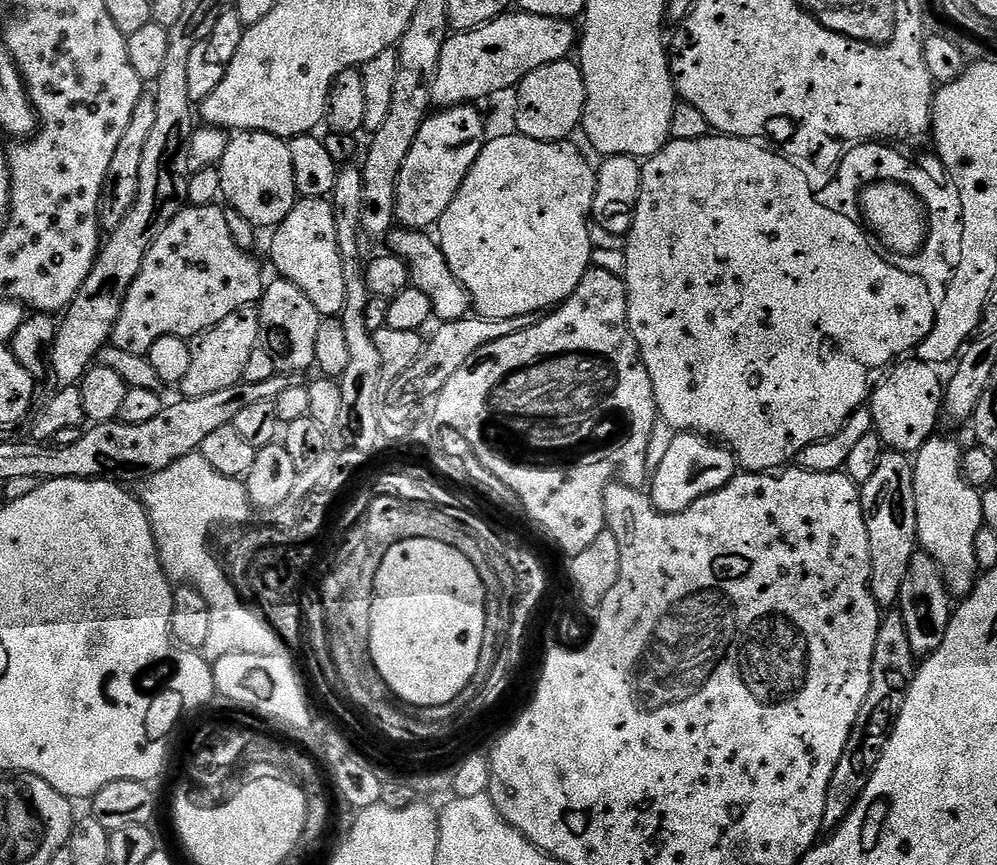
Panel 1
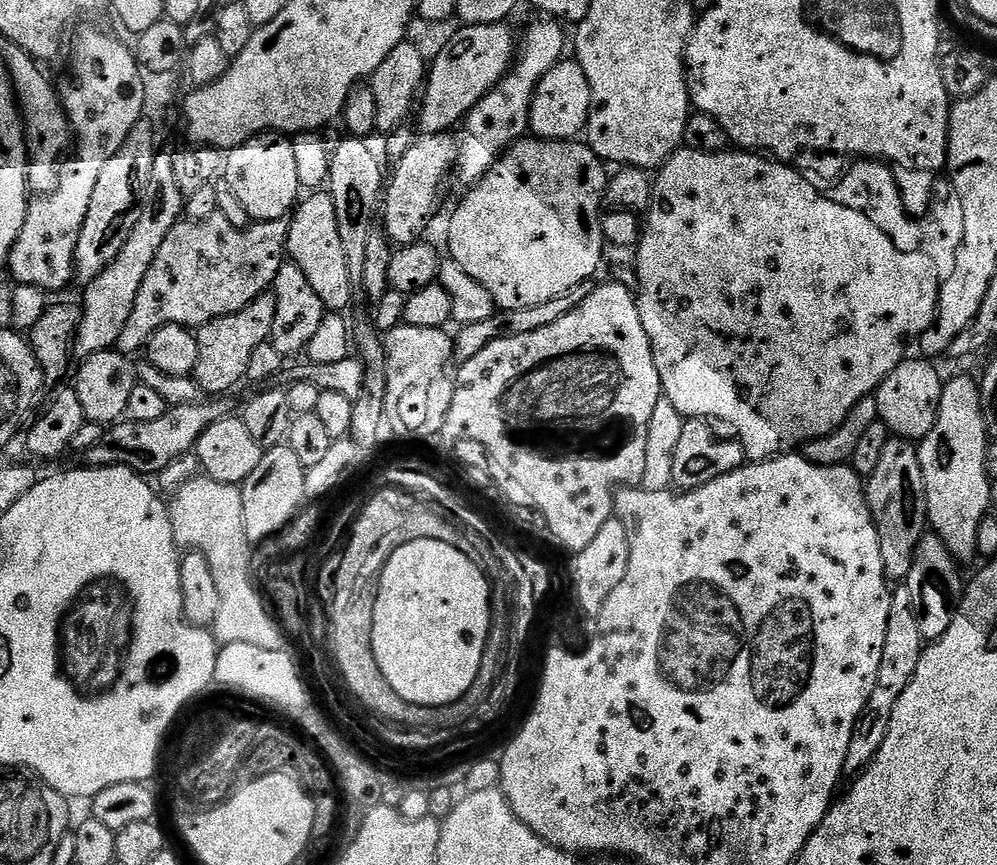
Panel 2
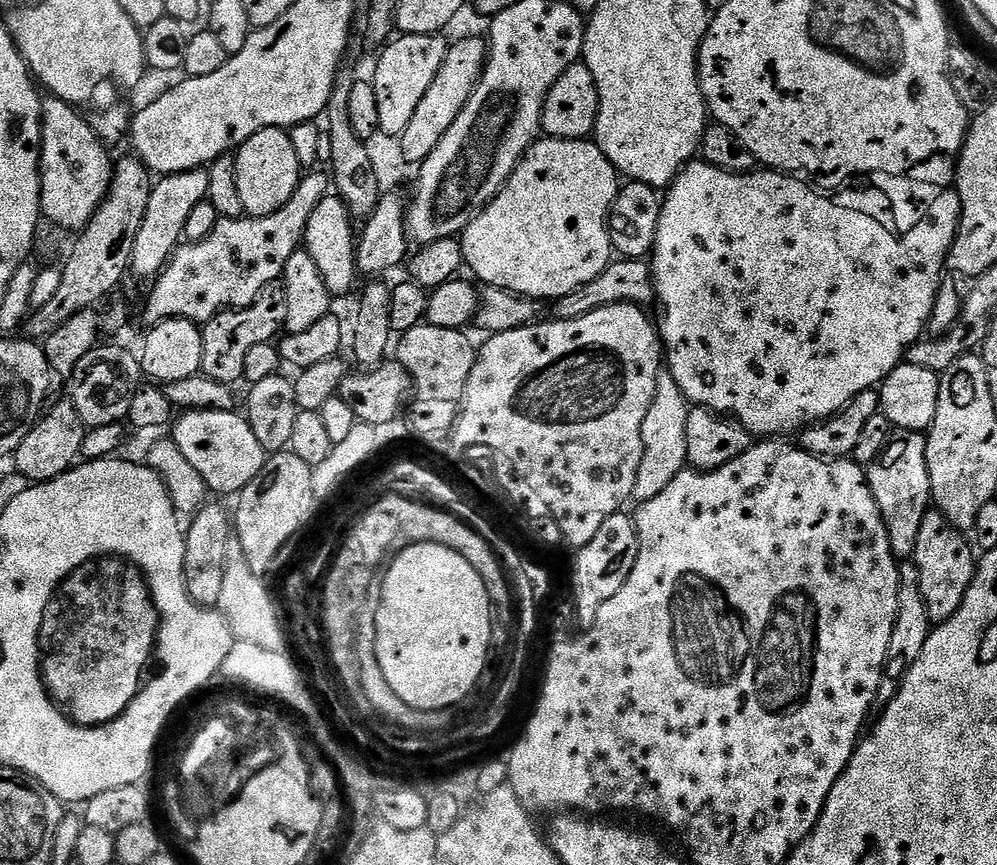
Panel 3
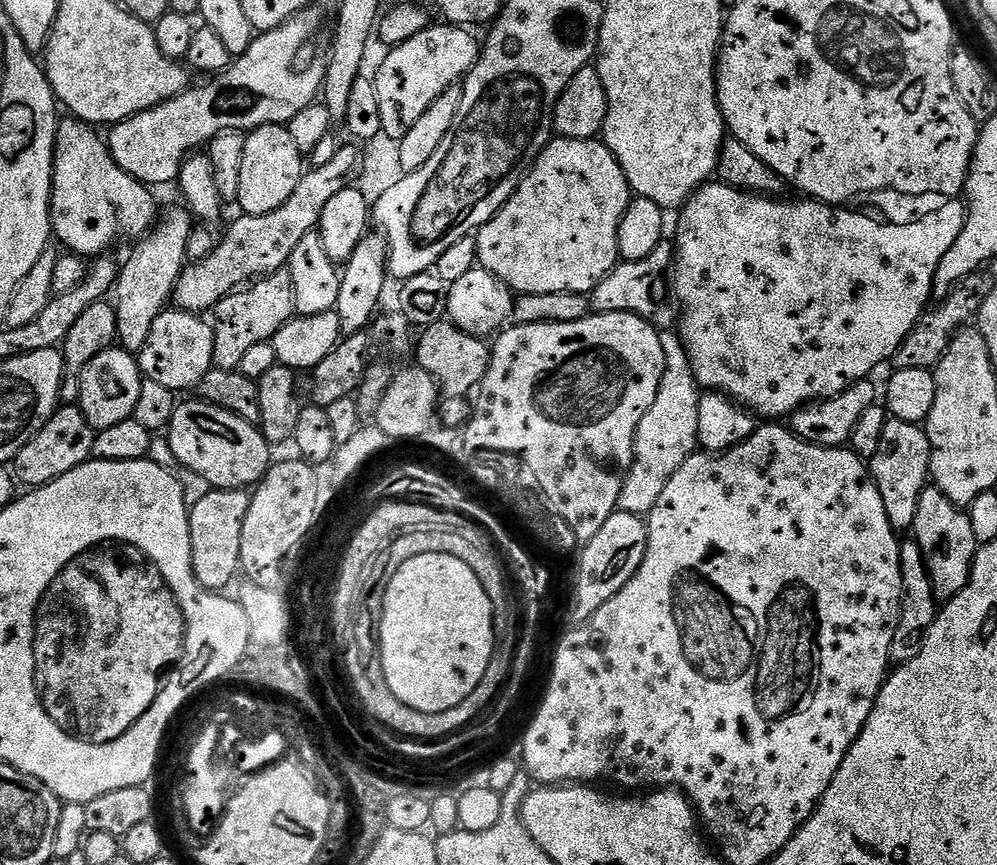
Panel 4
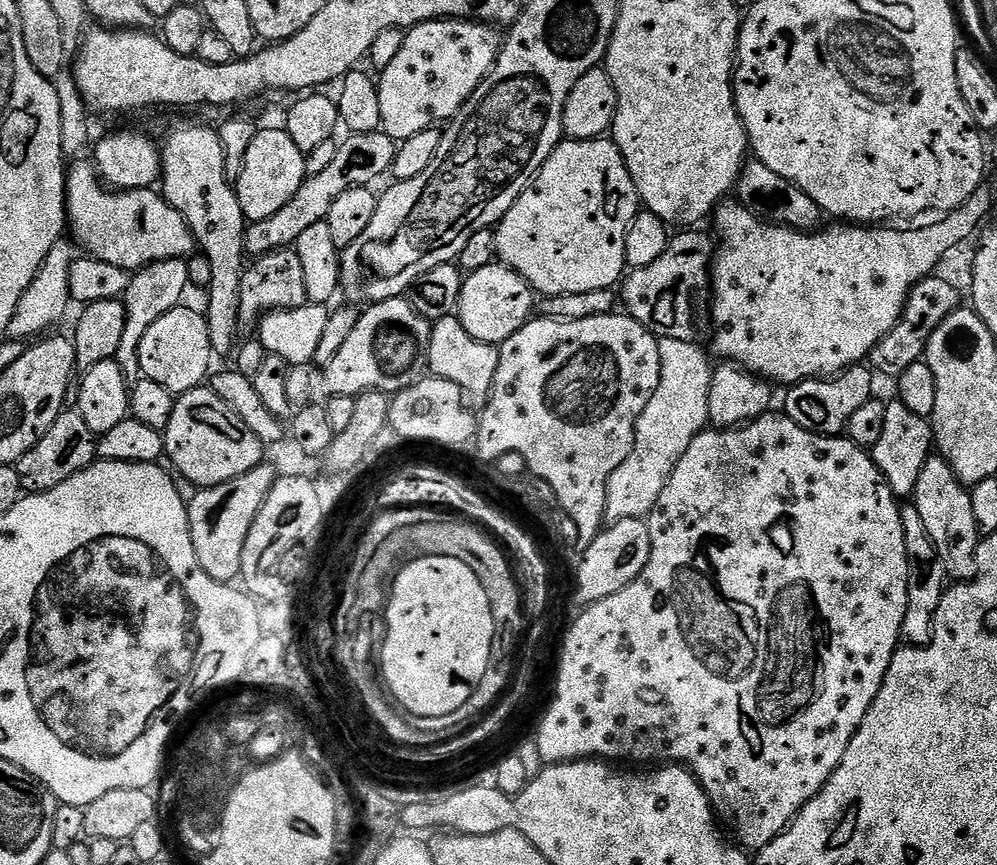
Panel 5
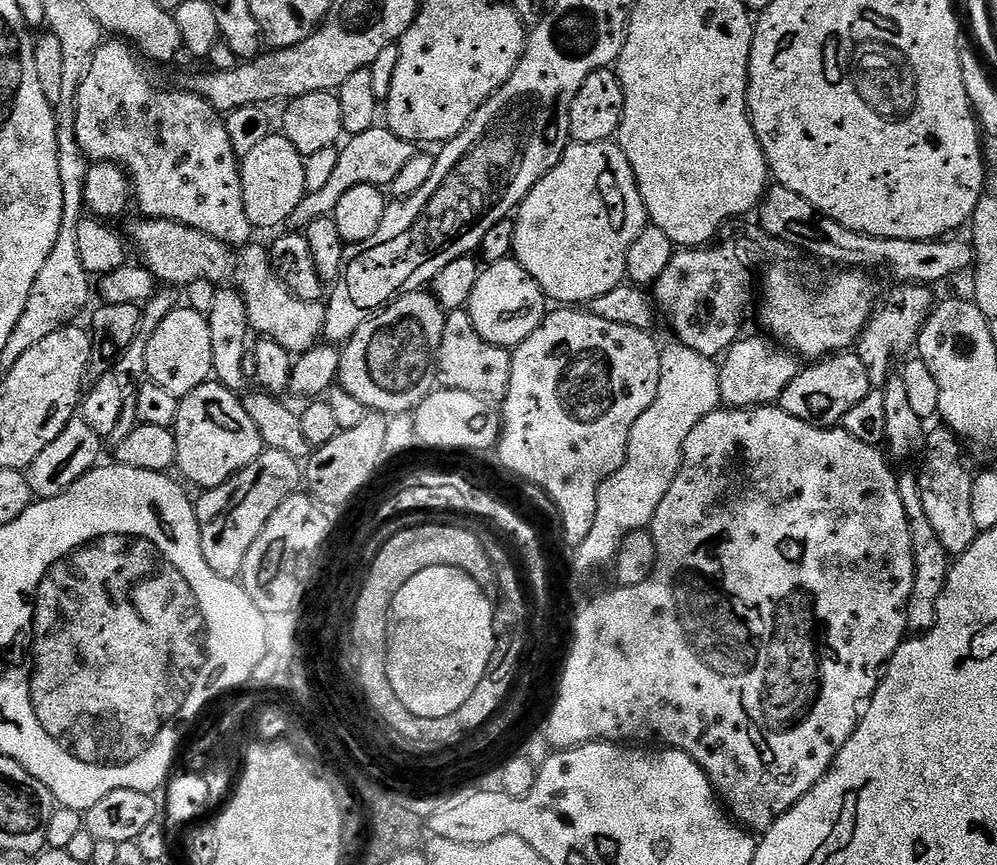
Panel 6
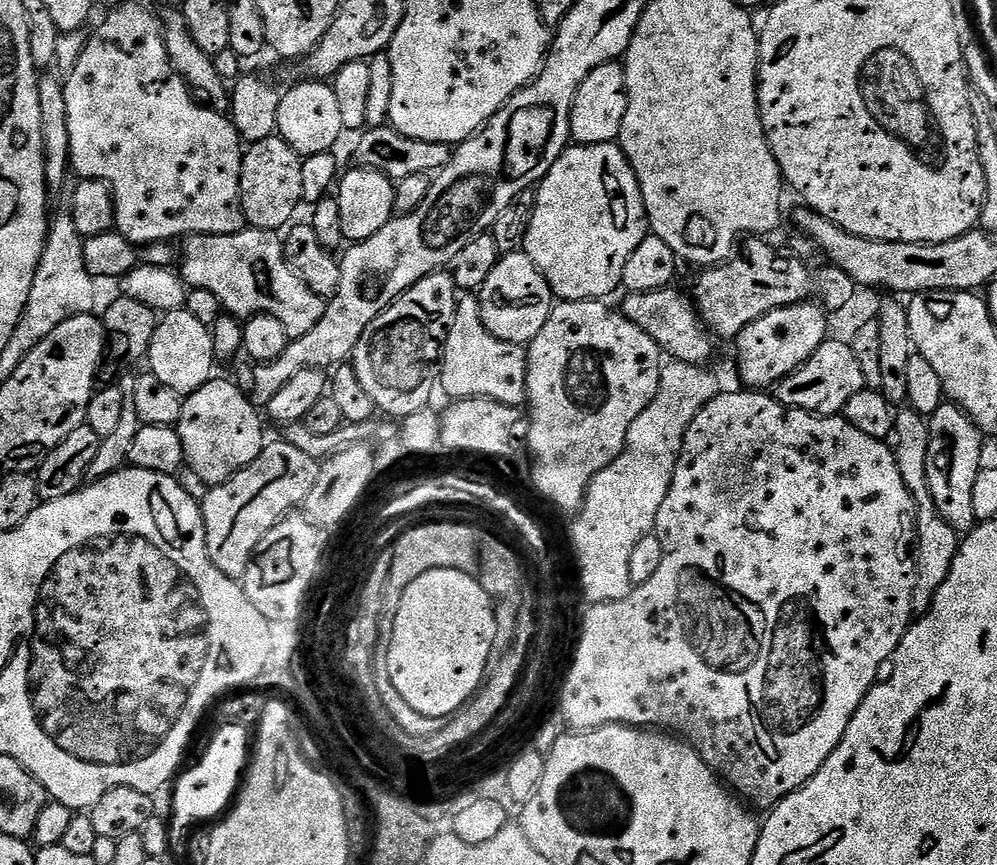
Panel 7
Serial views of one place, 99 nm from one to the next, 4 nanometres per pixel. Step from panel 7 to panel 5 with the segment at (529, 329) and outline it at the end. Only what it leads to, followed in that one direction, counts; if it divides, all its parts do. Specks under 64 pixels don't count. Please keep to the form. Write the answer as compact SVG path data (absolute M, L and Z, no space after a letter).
M493 262L490 266L482 266L482 270L474 270L464 276L455 315L460 317L470 338L499 346L533 319L532 299L534 293L531 284L527 284L515 268L508 267L504 262Z

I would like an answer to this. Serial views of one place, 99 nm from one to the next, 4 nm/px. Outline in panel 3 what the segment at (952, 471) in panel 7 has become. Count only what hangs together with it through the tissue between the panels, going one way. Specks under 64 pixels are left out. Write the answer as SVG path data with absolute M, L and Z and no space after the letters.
M929 510L926 518L922 518L922 530L918 530L918 542L916 543L916 554L914 563L920 571L920 593L926 602L926 614L931 618L933 625L945 624L962 606L962 598L966 590L972 584L972 577L976 575L977 557L974 555L973 545L969 537L959 528L955 528L939 510Z

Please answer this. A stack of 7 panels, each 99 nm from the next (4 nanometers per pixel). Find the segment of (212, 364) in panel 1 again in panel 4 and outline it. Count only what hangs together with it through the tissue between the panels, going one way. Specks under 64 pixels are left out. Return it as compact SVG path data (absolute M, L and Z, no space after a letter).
M287 267L277 272L269 272L259 280L231 292L222 302L218 302L214 309L216 320L212 324L214 334L215 367L222 370L237 371L242 357L247 354L258 342L270 342L296 316L294 306L294 281L290 278Z

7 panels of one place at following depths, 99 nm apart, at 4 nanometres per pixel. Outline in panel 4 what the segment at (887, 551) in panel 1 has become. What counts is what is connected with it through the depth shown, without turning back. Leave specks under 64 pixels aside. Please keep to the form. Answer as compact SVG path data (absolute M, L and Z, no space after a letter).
M889 419L882 434L882 446L878 446L878 454L874 454L870 462L870 471L882 494L886 518L890 518L897 533L907 533L912 527L914 514L918 514L918 498L924 493L930 480L931 463L932 444L928 441L927 431L919 424Z

